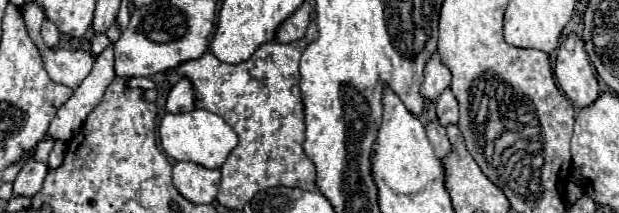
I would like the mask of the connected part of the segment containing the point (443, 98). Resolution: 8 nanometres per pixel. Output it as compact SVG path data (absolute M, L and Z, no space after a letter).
M447 88L443 90L443 94L437 98L437 116L439 116L439 122L443 126L447 124L457 124L457 118L459 118L459 106L457 106L457 98L453 96L453 92Z

